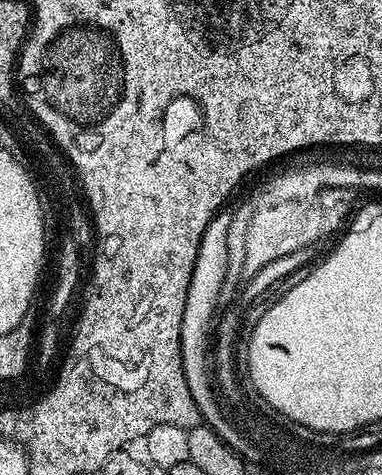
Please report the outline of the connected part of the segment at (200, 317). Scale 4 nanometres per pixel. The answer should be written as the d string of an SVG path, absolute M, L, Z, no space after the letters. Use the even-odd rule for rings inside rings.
M194 263L194 275L190 275L190 291L186 295L186 311L182 315L182 333L188 333L188 337L180 337L180 346L182 355L188 353L188 370L184 374L186 383L190 387L190 395L194 395L194 401L198 403L201 416L206 417L207 425L231 449L235 449L241 457L251 459L252 449L248 449L248 445L244 445L244 441L240 441L240 437L236 437L236 433L232 433L232 429L228 429L228 425L224 425L224 421L220 421L220 414L215 413L212 399L209 396L207 380L204 377L204 336L207 334L208 317L212 308L221 304L220 293L224 289L224 280L229 271L230 265L198 265Z

